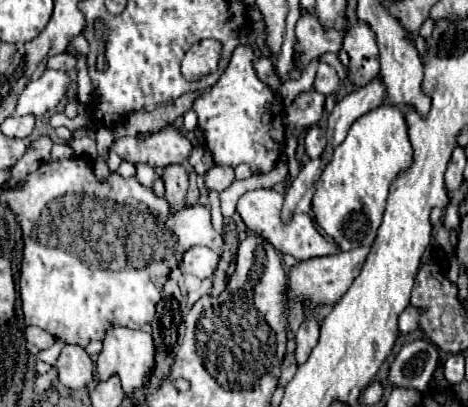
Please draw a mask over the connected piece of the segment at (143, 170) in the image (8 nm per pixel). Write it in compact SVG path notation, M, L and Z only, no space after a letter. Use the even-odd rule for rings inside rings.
M137 164L137 182L145 188L153 188L153 178L155 178L155 172L153 168L149 168L147 164Z

